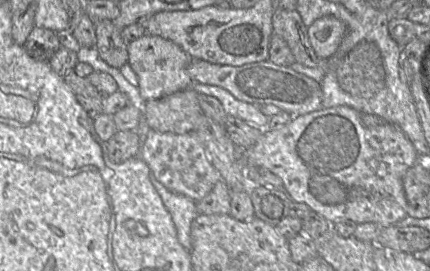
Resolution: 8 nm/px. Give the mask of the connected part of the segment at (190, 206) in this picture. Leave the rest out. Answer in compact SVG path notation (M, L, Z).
M151 173L151 182L162 198L162 201L170 212L177 230L177 237L180 244L187 250L191 250L191 223L200 215L195 200L185 195L166 188Z

